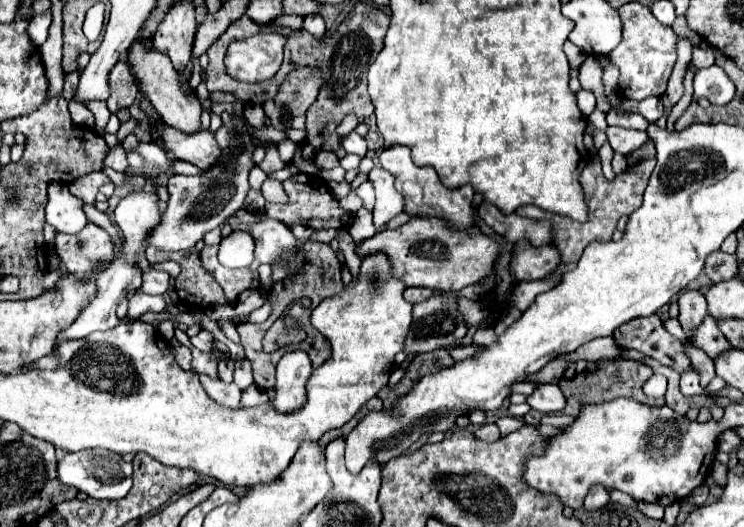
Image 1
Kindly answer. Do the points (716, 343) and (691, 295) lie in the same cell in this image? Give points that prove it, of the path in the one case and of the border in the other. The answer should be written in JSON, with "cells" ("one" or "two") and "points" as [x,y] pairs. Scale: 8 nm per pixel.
{"cells":"two","points":[[690,342],[691,333],[694,332],[696,328],[698,328],[698,326],[701,324],[701,321],[704,321],[704,318],[708,314]]}

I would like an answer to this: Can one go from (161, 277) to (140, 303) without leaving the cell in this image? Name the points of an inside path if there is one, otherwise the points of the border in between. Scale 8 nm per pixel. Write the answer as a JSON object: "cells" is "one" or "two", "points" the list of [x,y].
{"cells":"two","points":[[139,291],[146,293],[147,295],[163,296]]}

